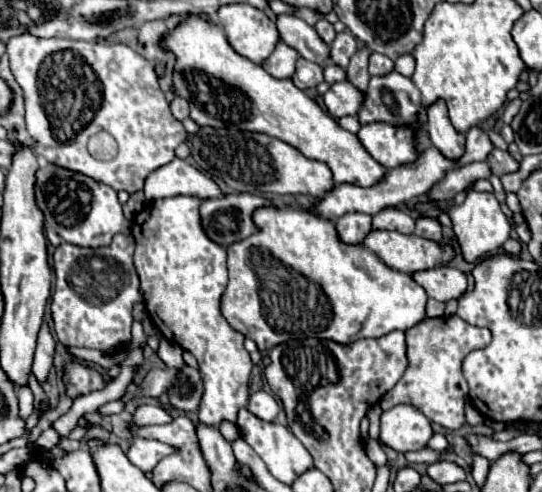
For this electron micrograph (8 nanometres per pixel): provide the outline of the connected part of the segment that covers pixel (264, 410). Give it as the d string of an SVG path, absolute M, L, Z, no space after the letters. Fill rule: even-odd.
M263 390L259 392L253 392L249 396L249 404L247 404L247 410L251 414L255 414L257 418L265 420L265 422L273 422L277 418L277 412L279 412L279 404L275 402L275 398Z

